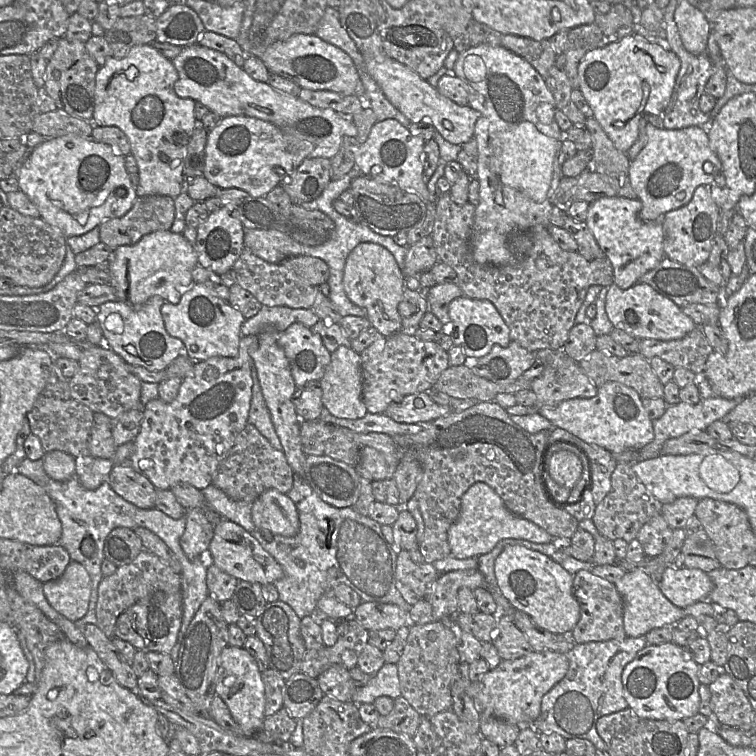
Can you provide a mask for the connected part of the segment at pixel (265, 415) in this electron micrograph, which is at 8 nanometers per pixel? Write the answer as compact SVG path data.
M254 366L252 368L252 378L252 398L248 423L254 425L259 432L267 438L272 447L278 450L283 450L280 439L276 434L271 415L266 406Z

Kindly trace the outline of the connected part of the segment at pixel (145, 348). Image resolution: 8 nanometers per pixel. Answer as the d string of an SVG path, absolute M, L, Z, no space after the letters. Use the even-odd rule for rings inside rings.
M153 296L139 306L122 299L98 306L96 323L103 332L104 345L128 364L142 366L150 371L165 370L177 357L185 353L184 343L165 329L161 314L161 306L165 302L160 296Z

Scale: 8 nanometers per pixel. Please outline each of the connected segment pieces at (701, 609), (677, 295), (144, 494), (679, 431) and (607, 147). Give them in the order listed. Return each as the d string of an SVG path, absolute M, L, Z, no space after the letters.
M629 568L625 575L614 584L623 598L623 624L627 637L645 636L655 628L675 626L685 616L698 617L704 614L714 617L714 613L717 611L725 612L726 610L717 603L709 601L699 601L685 608L679 608L663 595L658 584L652 578L636 568Z
M664 259L642 275L638 282L649 284L680 308L688 304L711 304L723 299L724 286L708 281L697 267Z
M129 464L114 466L107 482L119 496L135 506L142 509L155 507L157 489Z
M722 397L702 398L699 403L691 405L685 402L669 405L665 413L653 422L654 439L637 452L640 460L654 458L661 454L664 443L671 439L680 437L693 430L706 430L710 424L722 420L731 410L733 410L743 398L726 399Z
M594 117L586 118L585 127L592 136L592 169L610 183L617 196L637 199L629 177L631 160L614 146Z

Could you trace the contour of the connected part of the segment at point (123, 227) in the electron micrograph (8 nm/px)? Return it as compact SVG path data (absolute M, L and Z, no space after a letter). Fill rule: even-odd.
M161 195L138 197L124 216L99 225L100 242L113 250L122 245L133 245L152 232L171 230L174 219L173 198Z

